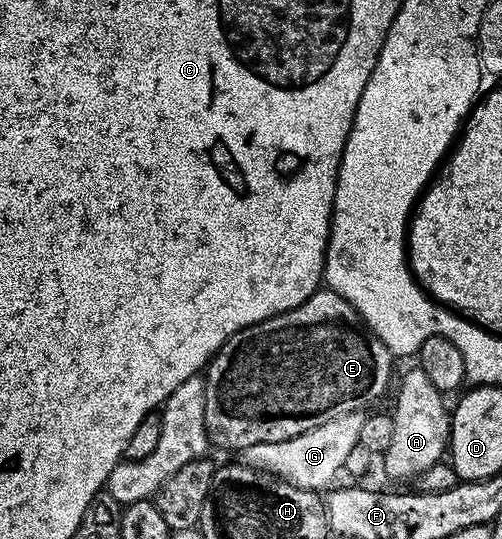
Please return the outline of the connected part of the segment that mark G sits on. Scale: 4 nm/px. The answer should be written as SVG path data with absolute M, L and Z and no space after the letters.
M360 411L344 413L340 417L332 417L332 421L324 421L324 425L316 425L316 429L308 433L300 433L300 437L246 447L240 452L240 459L241 462L269 471L292 485L321 492L335 482L333 479L338 474L343 474L348 453L359 443L360 429L365 419L366 415Z

